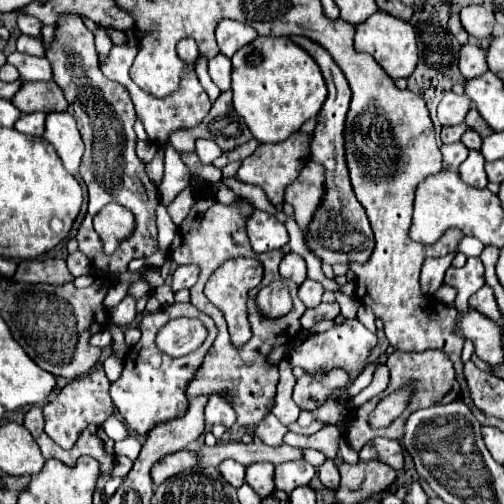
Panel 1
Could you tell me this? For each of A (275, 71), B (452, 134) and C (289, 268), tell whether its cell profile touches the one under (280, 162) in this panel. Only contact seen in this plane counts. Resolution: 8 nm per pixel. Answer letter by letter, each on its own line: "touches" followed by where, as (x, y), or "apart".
A: touches (279, 141)
B: apart
C: apart

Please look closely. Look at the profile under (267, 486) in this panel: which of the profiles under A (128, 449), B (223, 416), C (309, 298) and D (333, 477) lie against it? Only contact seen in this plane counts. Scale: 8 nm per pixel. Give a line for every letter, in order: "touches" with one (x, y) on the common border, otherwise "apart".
A: apart
B: apart
C: apart
D: apart

